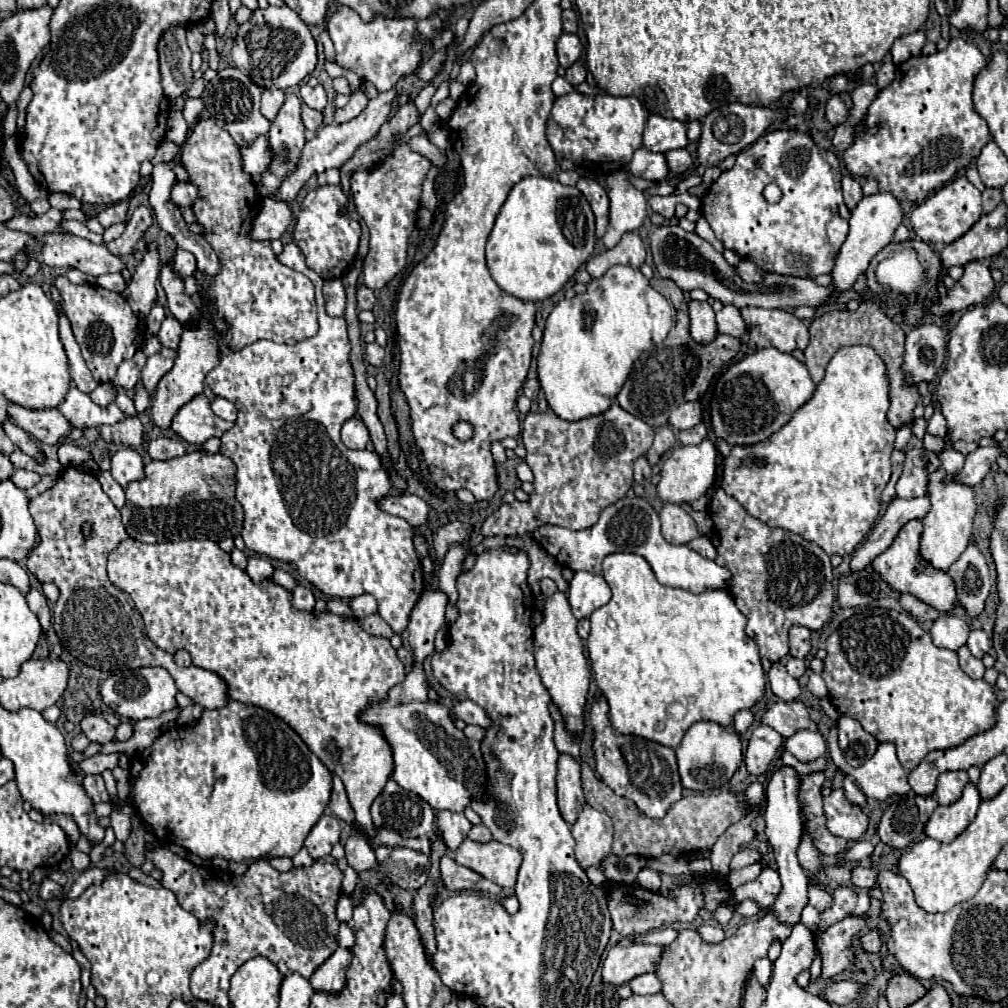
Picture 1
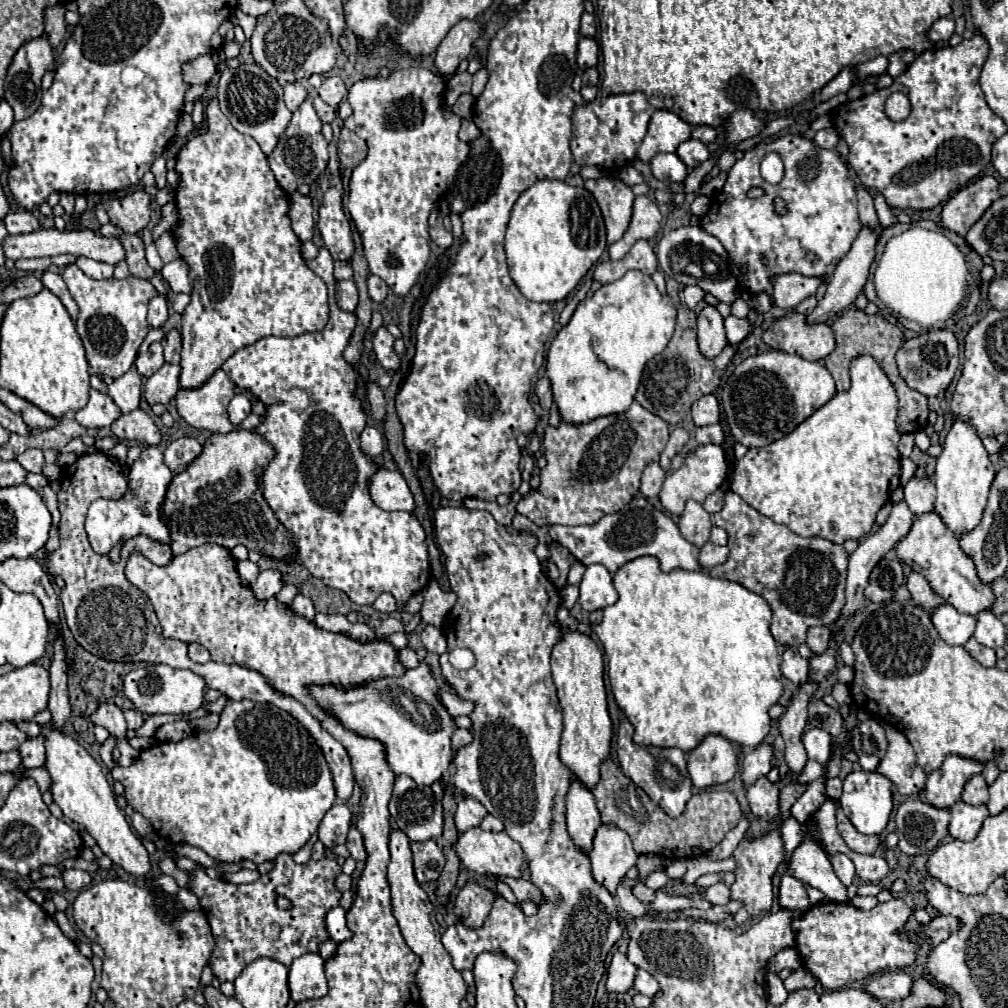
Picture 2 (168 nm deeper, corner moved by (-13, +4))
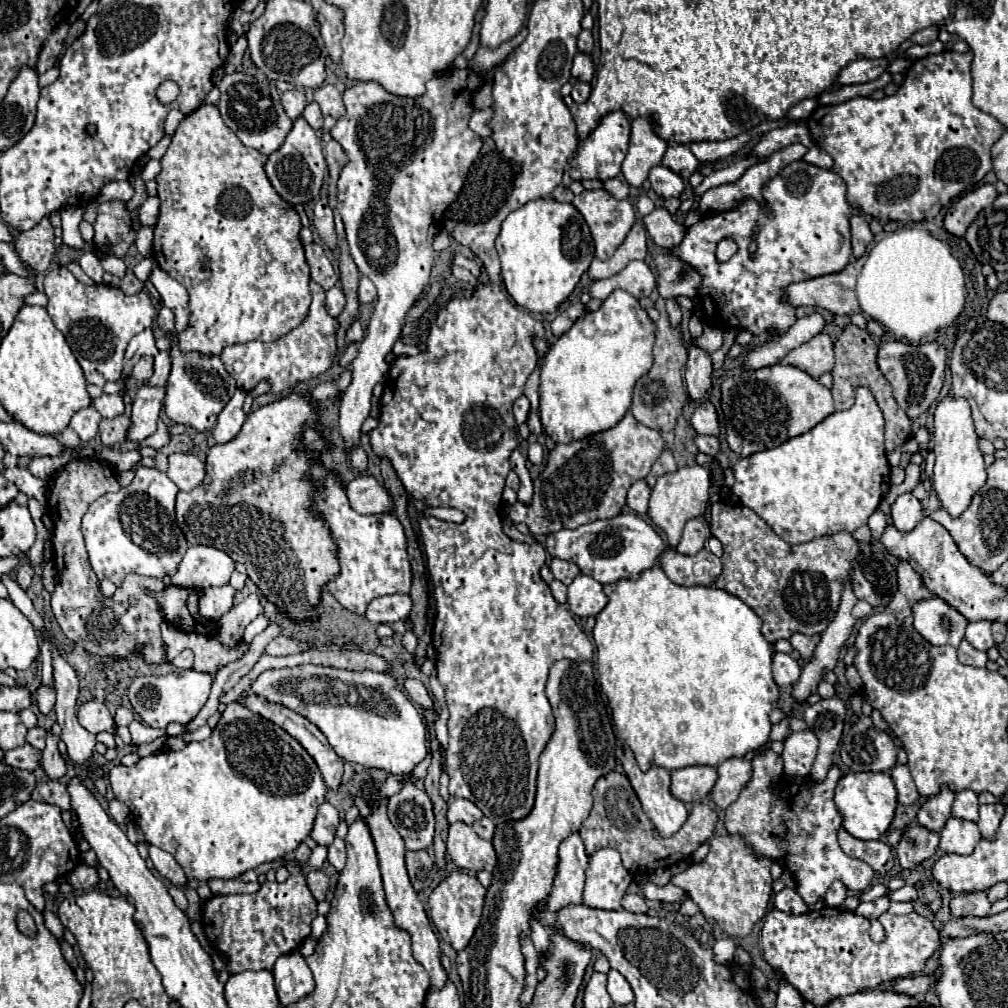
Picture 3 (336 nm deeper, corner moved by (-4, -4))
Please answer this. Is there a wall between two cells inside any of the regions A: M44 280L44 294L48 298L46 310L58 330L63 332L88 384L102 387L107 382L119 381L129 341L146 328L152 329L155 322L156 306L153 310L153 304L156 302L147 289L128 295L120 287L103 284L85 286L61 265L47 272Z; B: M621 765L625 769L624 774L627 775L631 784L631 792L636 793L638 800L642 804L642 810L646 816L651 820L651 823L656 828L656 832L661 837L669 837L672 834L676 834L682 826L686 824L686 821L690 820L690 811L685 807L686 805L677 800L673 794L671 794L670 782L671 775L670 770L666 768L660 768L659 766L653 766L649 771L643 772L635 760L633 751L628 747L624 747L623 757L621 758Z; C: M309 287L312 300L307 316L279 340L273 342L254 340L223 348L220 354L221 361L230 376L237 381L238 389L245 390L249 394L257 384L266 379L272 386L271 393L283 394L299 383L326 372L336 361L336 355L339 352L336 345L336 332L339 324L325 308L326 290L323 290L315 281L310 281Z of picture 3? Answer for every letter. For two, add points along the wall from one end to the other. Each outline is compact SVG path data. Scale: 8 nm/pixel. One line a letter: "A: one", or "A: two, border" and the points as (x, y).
A: one
B: one
C: one

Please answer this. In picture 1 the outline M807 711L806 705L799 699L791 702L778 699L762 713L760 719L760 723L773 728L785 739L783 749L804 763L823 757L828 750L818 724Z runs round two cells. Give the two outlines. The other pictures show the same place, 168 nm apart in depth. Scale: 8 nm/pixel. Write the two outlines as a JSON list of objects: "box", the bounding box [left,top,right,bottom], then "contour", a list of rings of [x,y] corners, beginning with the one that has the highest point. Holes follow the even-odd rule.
[{"box":[760,699,819,739],"contour":[[[778,699],[777,703],[773,703],[766,712],[762,713],[760,723],[773,728],[784,739],[803,730],[819,731],[818,724],[811,719],[807,711],[806,705],[799,699],[791,702]]]},{"box":[783,730,827,762],"contour":[[[803,730],[786,738],[783,749],[791,753],[799,762],[811,762],[823,757],[826,753],[827,742],[824,736],[817,731]]]}]

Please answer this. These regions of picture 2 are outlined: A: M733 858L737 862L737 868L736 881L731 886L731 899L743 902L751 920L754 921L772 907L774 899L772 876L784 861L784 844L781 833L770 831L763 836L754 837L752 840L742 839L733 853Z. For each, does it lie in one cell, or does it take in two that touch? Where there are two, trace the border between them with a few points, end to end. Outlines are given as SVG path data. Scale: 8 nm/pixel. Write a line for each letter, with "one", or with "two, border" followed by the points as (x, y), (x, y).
A: one

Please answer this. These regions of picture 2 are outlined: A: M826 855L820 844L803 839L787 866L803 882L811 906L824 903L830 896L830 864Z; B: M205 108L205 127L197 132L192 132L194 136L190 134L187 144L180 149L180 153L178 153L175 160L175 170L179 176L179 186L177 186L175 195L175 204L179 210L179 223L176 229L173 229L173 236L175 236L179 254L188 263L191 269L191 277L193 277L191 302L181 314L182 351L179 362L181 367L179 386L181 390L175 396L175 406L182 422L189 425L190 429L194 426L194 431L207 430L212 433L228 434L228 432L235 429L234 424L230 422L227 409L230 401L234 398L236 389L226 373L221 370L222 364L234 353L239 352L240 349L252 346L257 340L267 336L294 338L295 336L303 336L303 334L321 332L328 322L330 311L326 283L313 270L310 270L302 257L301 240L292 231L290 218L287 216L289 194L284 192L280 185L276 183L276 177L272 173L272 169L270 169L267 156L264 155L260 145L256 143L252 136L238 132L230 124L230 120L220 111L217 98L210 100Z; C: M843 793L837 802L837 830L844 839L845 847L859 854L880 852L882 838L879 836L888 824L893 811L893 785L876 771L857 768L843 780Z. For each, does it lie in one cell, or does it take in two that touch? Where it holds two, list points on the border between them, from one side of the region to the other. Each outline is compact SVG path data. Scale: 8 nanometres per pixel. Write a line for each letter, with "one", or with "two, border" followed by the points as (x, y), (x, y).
A: two, border (803, 883), (809, 883), (825, 896)
B: two, border (220, 369), (198, 387), (194, 389), (181, 389)
C: two, border (837, 804), (847, 819), (861, 833), (878, 835)

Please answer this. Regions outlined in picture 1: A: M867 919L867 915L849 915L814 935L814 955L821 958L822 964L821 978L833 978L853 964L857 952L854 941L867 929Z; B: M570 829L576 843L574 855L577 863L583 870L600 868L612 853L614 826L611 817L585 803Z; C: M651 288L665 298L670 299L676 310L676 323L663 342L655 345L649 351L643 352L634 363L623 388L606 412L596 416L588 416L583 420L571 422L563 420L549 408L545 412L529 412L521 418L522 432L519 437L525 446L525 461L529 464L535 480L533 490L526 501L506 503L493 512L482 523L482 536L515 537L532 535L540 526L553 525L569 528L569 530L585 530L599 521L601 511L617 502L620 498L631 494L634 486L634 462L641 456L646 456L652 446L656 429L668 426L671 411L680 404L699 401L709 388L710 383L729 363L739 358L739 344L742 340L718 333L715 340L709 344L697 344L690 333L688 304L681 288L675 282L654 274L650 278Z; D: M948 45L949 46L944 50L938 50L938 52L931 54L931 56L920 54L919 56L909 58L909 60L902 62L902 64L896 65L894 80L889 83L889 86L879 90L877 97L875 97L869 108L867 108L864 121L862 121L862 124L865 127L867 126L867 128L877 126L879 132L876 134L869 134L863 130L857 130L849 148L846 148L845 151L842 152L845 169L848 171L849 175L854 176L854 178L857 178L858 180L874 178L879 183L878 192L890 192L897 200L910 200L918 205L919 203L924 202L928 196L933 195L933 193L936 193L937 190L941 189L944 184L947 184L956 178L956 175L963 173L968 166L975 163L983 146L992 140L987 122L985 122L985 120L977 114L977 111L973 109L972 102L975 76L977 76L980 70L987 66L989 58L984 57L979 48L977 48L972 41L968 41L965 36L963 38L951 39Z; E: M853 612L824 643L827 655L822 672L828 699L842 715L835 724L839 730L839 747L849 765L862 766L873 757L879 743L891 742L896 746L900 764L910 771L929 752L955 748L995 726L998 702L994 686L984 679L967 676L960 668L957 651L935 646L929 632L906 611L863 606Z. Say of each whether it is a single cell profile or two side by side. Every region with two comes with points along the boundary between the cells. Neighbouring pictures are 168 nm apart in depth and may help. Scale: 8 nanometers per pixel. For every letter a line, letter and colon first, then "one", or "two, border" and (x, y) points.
A: one
B: one
C: two, border (615, 401), (624, 409), (642, 419), (654, 430)
D: one
E: two, border (842, 716), (849, 715), (856, 719), (879, 742)

